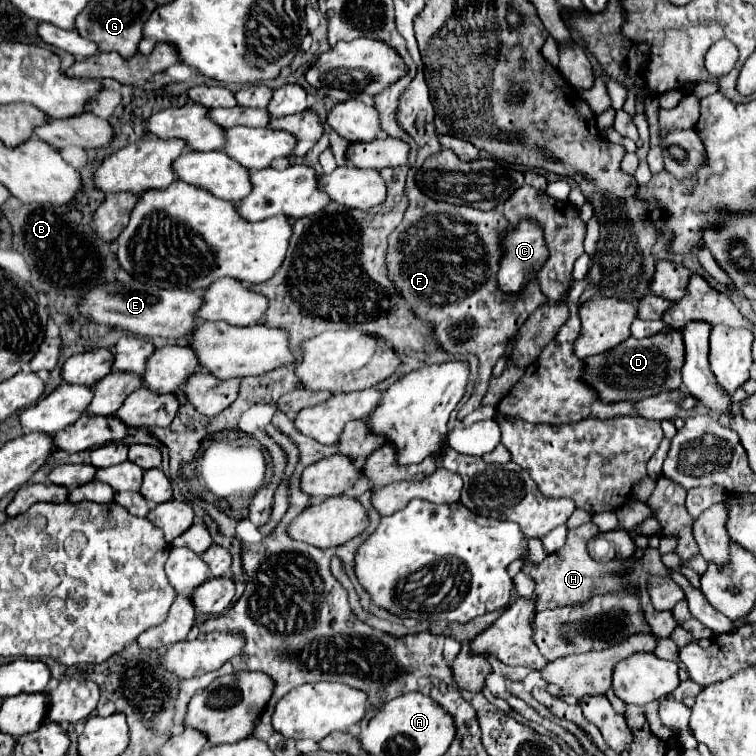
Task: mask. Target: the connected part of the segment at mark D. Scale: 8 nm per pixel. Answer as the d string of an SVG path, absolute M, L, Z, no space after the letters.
M679 330L657 332L649 338L627 338L609 352L589 356L583 360L581 380L593 388L601 402L623 402L643 400L663 390L681 388L681 366L685 362L685 346Z

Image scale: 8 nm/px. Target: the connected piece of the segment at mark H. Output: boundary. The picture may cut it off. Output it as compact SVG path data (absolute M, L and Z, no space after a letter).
M583 524L575 530L569 530L567 534L567 542L565 546L547 556L543 562L539 564L525 564L521 570L535 580L535 602L537 602L537 612L545 610L545 608L557 608L557 606L573 606L577 602L587 602L593 594L601 594L601 592L613 592L613 590L623 590L627 582L633 582L637 587L639 598L644 612L645 621L650 626L652 633L659 636L659 638L669 637L676 627L676 622L673 618L672 611L657 611L652 605L647 586L649 580L653 576L671 576L669 568L663 566L661 562L661 555L668 551L675 551L677 547L677 538L674 536L660 537L660 545L658 548L647 548L645 550L645 558L641 564L633 566L629 572L621 572L621 574L613 574L615 570L619 570L623 566L621 560L617 562L607 562L607 564L599 564L593 562L593 558L589 558L587 548L585 548L585 540L597 536L599 530L597 526Z

